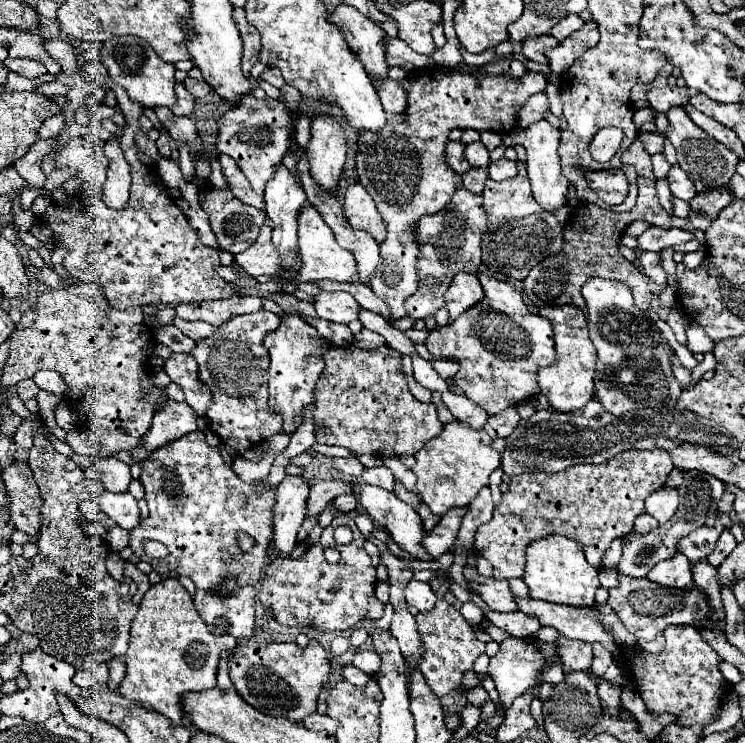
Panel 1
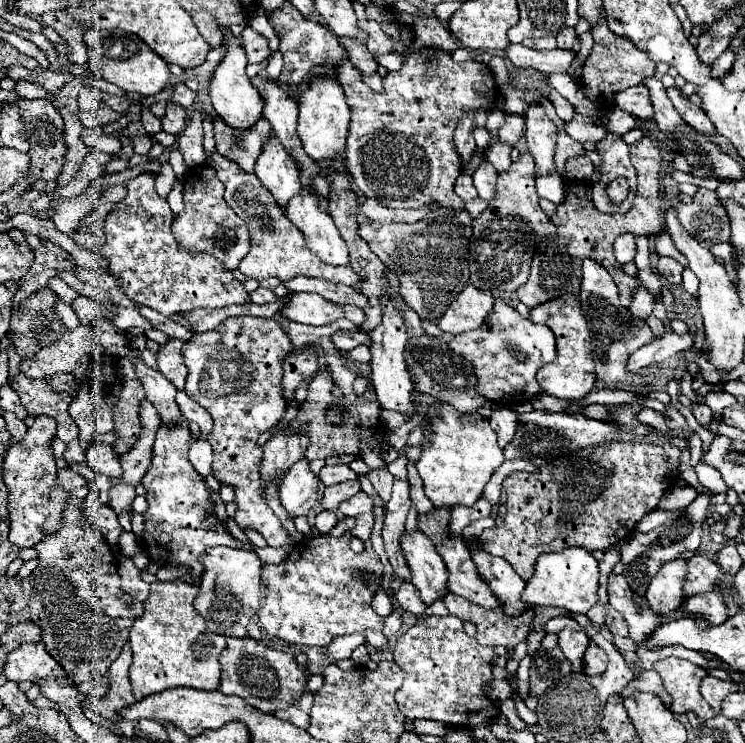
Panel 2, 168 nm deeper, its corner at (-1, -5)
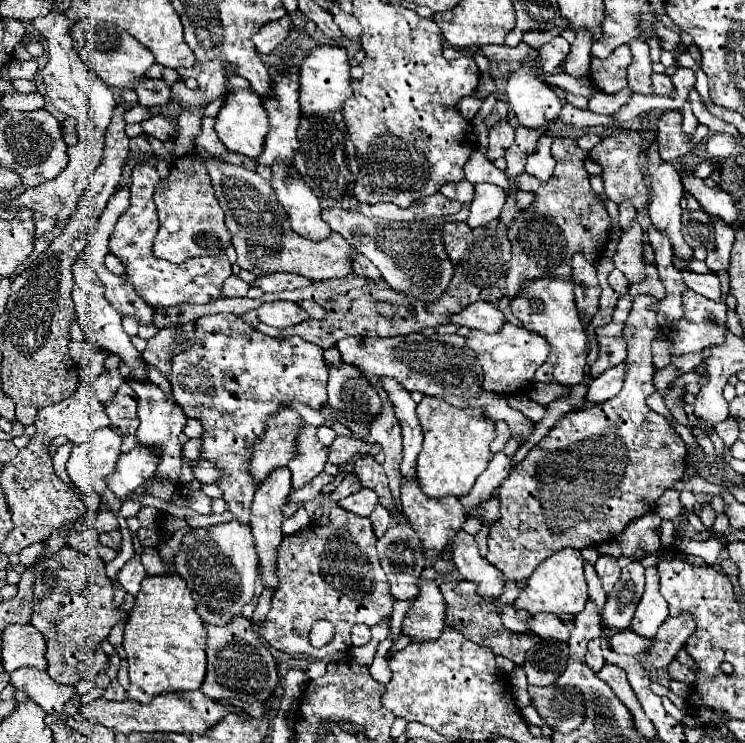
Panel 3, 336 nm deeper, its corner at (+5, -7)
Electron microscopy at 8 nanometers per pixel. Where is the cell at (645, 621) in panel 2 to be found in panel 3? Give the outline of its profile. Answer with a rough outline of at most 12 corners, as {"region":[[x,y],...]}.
{"region":[[600,555],[594,567],[604,591],[614,587],[620,567],[614,557]]}

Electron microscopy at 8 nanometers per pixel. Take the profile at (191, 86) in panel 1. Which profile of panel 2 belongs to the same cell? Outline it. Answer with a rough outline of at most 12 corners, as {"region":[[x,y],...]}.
{"region":[[184,83],[174,85],[172,101],[188,109],[196,93]]}

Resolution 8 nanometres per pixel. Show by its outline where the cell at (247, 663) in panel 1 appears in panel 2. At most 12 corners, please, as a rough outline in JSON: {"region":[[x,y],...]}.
{"region":[[226,639],[220,691],[262,713],[300,701],[294,655]]}

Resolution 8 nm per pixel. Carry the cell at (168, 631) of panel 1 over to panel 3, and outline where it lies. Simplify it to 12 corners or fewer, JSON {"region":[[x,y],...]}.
{"region":[[180,575],[142,581],[128,697],[200,689],[206,629]]}

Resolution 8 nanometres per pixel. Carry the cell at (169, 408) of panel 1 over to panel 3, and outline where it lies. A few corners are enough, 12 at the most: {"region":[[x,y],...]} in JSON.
{"region":[[84,253],[72,267],[72,299],[88,341],[132,367],[146,381],[142,355],[104,297]]}

